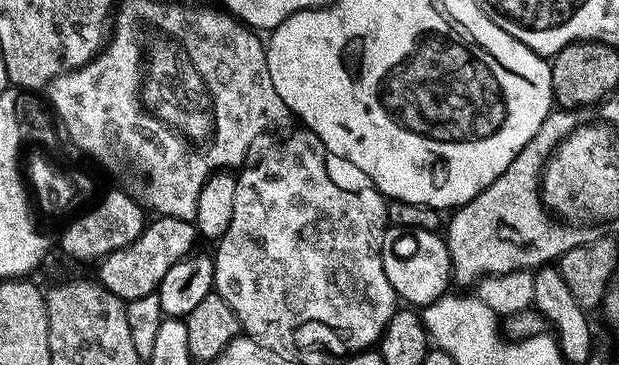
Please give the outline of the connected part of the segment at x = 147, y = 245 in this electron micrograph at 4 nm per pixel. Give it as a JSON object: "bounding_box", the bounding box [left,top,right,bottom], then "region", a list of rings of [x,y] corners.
{"bounding_box":[96,216,196,302],"region":[[[158,216],[147,223],[136,242],[108,254],[101,260],[97,265],[96,279],[123,302],[153,296],[157,293],[160,278],[164,278],[164,274],[168,274],[168,270],[172,270],[172,266],[176,266],[180,258],[195,251],[194,240],[196,241],[196,229],[191,221]]]}

